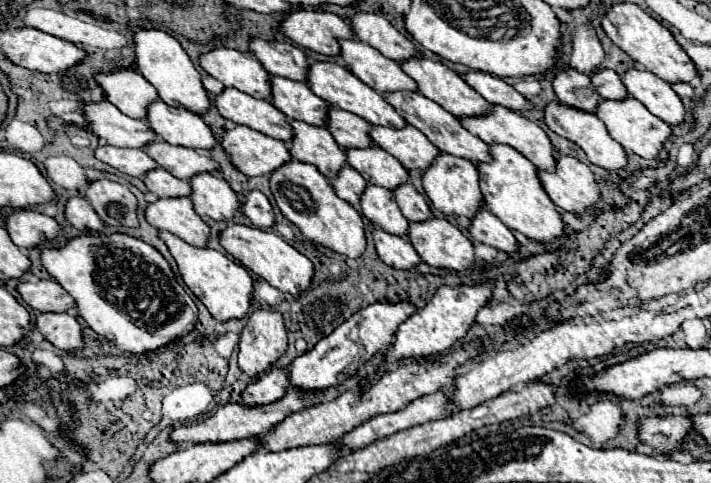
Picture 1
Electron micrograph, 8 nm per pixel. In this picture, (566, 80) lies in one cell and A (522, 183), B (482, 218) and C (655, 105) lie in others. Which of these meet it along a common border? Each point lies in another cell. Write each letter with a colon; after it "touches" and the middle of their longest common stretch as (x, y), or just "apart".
A: apart
B: apart
C: apart

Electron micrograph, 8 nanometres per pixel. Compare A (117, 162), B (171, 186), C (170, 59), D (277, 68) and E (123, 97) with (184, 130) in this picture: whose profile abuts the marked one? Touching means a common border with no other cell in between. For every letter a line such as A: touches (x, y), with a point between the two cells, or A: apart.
A: apart
B: apart
C: touches (180, 107)
D: apart
E: touches (148, 107)

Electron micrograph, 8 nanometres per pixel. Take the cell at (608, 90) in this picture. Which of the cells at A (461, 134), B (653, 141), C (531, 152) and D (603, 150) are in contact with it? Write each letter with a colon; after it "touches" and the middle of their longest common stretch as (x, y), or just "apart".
A: apart
B: touches (614, 99)
C: apart
D: apart

